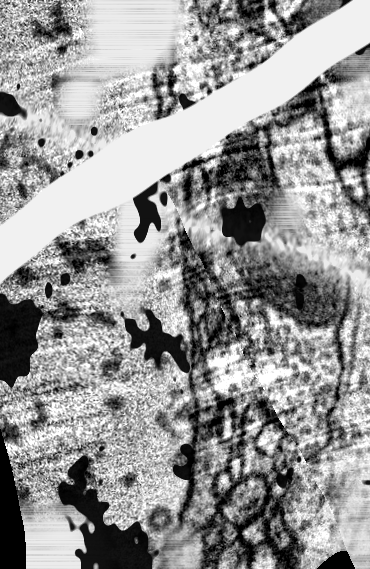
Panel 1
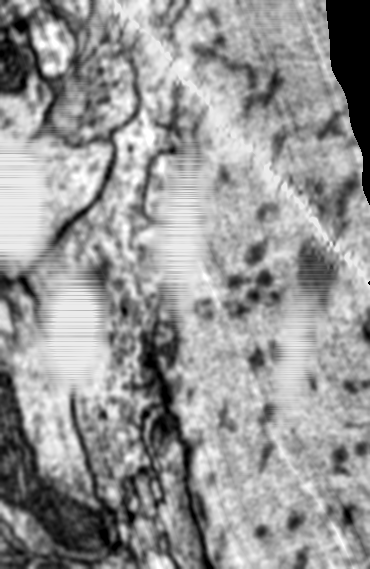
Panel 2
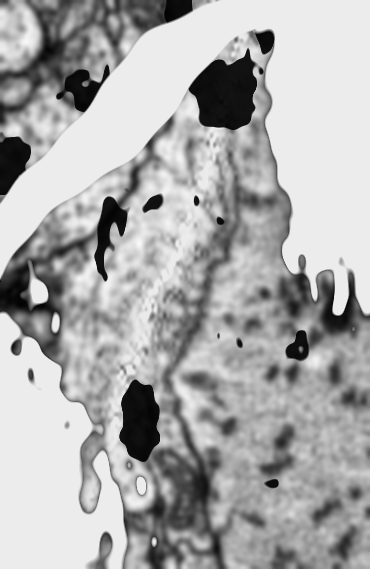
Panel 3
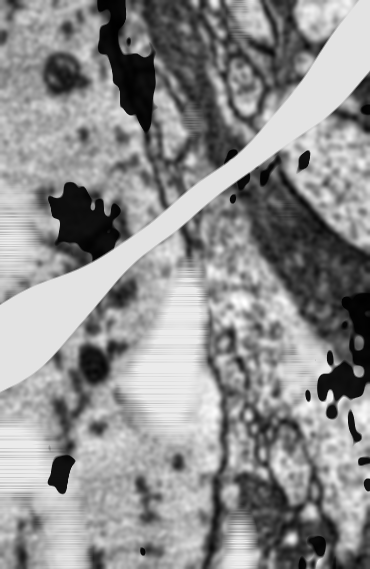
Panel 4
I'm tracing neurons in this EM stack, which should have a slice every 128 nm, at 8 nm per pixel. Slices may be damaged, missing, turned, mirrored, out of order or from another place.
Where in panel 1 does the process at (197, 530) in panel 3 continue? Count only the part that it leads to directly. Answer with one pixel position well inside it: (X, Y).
(211, 456)

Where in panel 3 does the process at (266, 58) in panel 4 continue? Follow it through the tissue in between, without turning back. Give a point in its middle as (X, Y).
(81, 11)

